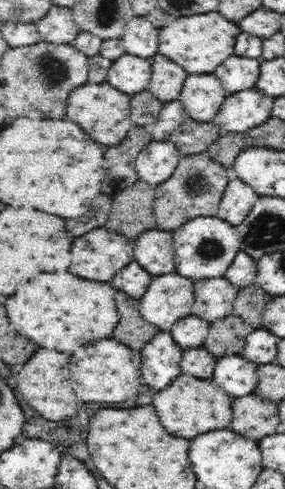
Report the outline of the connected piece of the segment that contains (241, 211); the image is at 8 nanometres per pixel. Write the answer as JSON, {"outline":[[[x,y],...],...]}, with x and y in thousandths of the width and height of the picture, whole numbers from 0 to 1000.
{"outline":[[[818,358],[789,384],[758,440],[818,462],[839,462],[884,431],[909,405],[877,378],[849,370],[842,362]]]}

